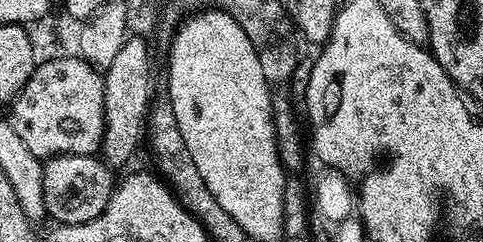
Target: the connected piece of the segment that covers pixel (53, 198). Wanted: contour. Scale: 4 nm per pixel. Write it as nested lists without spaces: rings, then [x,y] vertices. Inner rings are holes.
[[[57,154],[44,162],[42,192],[44,209],[53,223],[61,226],[86,224],[97,218],[116,189],[117,179],[112,179],[113,167],[96,154]]]

